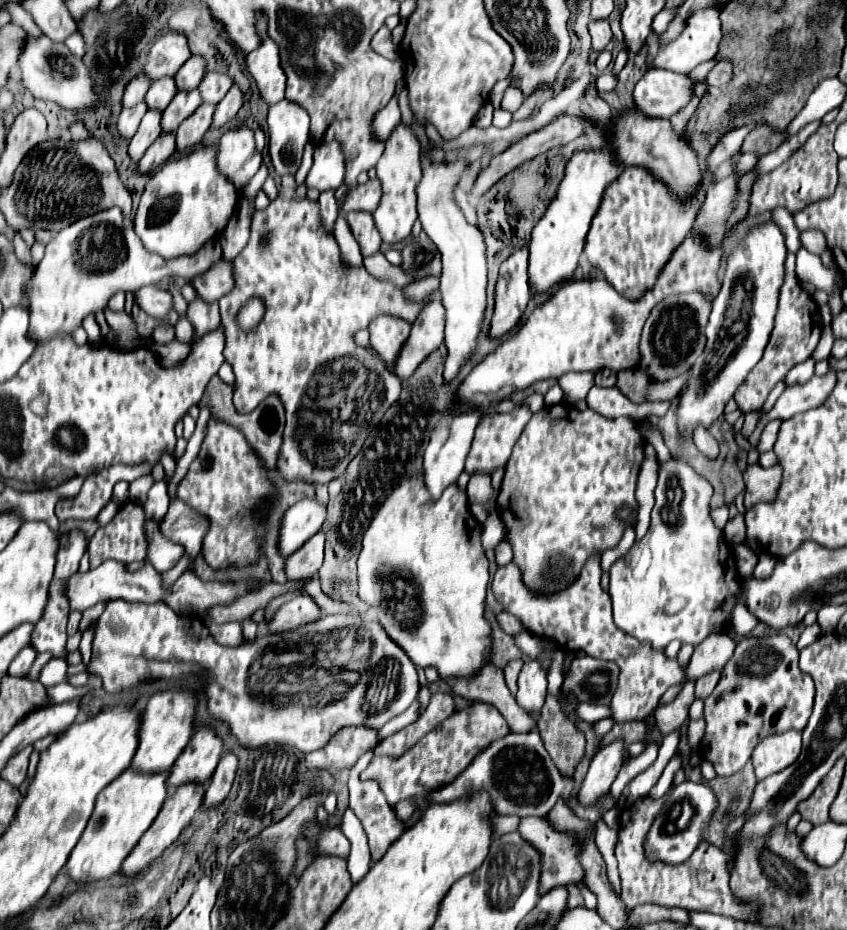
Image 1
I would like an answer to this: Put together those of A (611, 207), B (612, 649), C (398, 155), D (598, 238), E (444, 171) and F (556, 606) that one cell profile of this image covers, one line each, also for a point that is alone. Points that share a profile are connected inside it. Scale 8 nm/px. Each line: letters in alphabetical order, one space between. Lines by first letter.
A D
B F
C
E

